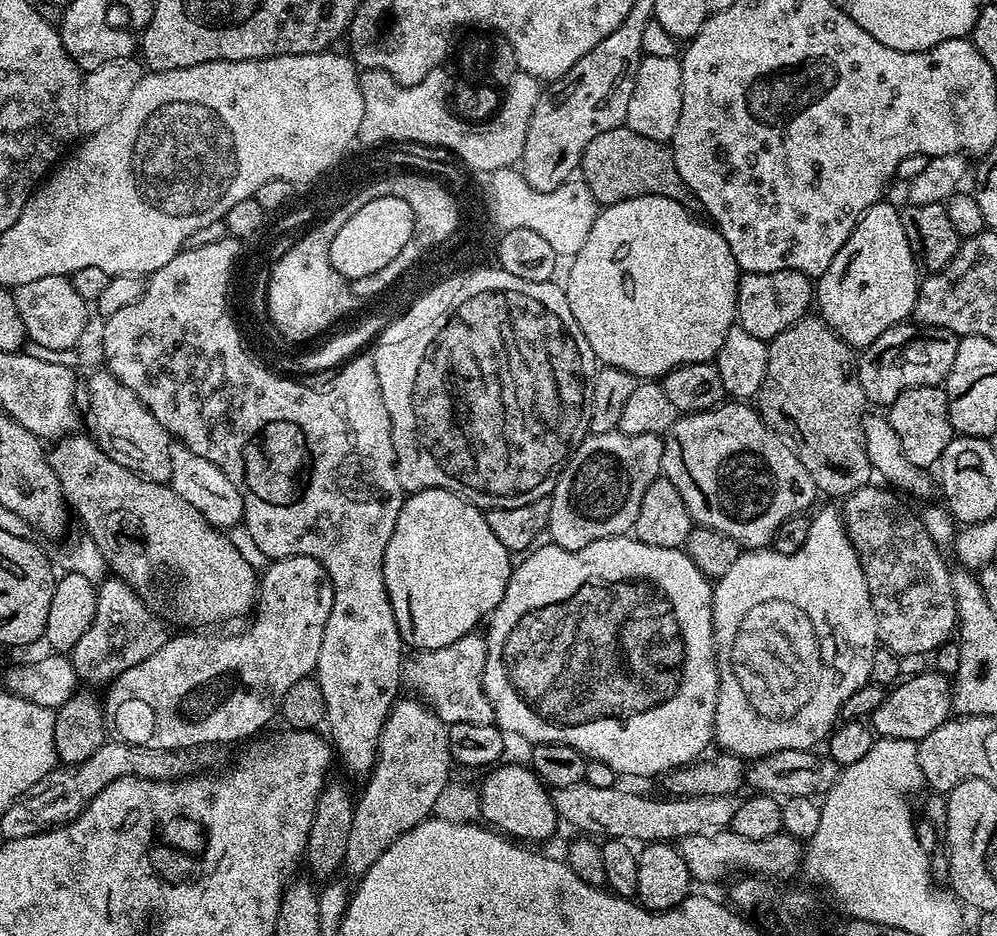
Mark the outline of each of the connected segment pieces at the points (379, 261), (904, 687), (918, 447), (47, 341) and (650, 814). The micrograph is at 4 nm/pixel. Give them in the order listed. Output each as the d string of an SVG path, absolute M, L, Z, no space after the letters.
M394 196L376 198L374 202L363 206L362 210L356 211L347 223L343 223L342 230L338 231L329 246L330 262L334 266L334 270L338 270L338 274L342 274L344 279L349 282L358 278L366 278L370 274L382 270L382 266L394 262L394 258L398 258L398 254L402 254L402 246L406 246L406 242L410 242L410 234L413 230L414 214L405 200Z
M937 670L920 672L917 676L910 677L909 680L901 679L885 695L882 706L874 710L870 718L873 733L886 740L890 738L917 742L925 740L931 732L938 730L938 726L942 726L953 715L952 685L953 681Z
M931 384L918 386L910 390L902 390L892 404L887 405L886 415L890 426L894 426L894 434L898 434L898 442L902 442L902 454L914 462L914 466L928 470L939 465L946 446L950 446L953 430L950 426L950 410L948 396L943 387Z
M51 276L50 278L38 278L38 282L26 282L14 290L18 314L22 314L22 322L28 331L28 340L36 343L40 348L46 348L49 353L66 349L75 349L80 340L80 335L84 332L84 327L88 324L89 301L74 290L71 279L67 276Z
M575 784L569 788L551 789L552 804L557 817L577 828L577 833L593 837L626 840L629 842L678 842L687 836L707 836L727 829L738 811L741 797L733 794L717 796L679 796L655 800L636 792L623 792L617 786L602 790L599 786Z

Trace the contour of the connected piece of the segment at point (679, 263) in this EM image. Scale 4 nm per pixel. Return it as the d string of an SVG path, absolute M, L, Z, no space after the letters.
M643 196L630 198L617 204L601 207L596 213L594 226L590 226L590 234L586 234L586 242L582 242L582 250L571 257L572 269L568 272L566 291L570 302L570 314L574 314L574 322L578 322L582 334L586 334L586 342L590 342L590 350L596 355L601 365L618 370L626 370L631 376L644 382L652 382L663 378L666 373L674 371L683 364L694 362L715 361L722 342L726 342L726 334L737 323L736 315L736 286L740 282L741 271L736 267L734 254L730 254L730 246L726 246L726 238L711 223L703 219L695 220L693 213L684 208L674 198L661 196Z

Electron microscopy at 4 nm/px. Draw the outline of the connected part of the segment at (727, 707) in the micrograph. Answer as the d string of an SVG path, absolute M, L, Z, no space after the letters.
M824 508L817 516L811 517L810 534L806 538L806 546L794 554L778 554L771 550L741 551L738 562L726 570L716 581L712 590L712 629L716 643L716 665L720 671L720 689L718 690L718 706L714 714L712 734L715 743L725 752L741 758L768 756L778 750L812 750L816 743L827 741L840 715L840 708L863 684L871 681L870 666L874 662L874 654L878 647L876 634L876 615L872 609L870 590L866 586L866 574L860 565L858 554L854 550L852 540L844 530L844 517L839 511Z

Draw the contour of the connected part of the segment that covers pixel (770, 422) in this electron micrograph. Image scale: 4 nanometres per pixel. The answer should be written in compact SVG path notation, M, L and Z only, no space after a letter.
M806 314L794 326L782 330L774 339L768 341L768 361L766 378L760 393L754 397L764 424L787 442L796 457L810 470L817 493L843 498L854 490L865 488L873 479L874 469L866 454L864 437L864 417L866 401L860 379L856 373L857 353L841 336L819 315Z

